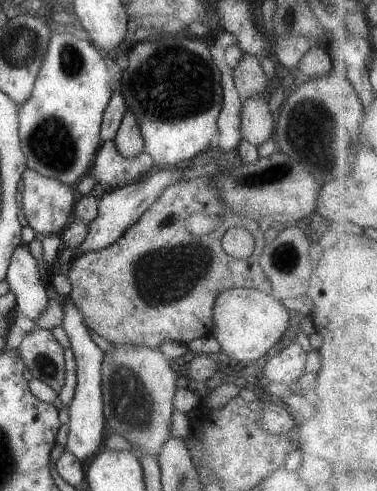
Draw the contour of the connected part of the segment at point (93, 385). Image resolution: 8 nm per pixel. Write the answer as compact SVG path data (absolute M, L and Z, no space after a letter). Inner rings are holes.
M68 295L62 296L64 300L62 302L63 318L61 328L66 333L66 337L70 342L69 348L75 357L75 374L77 379L73 398L66 407L69 421L66 424L68 426L68 434L64 448L74 455L76 459L86 464L97 452L96 449L100 447L100 441L102 441L107 431L102 411L103 401L100 391L100 364L103 352L92 342L88 328L86 328L78 308L72 303ZM65 301L66 305L64 305Z

